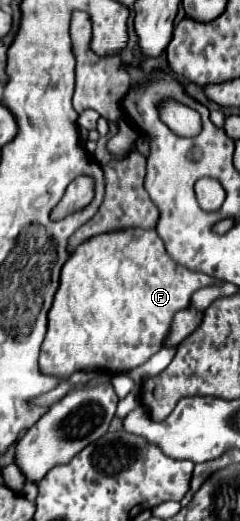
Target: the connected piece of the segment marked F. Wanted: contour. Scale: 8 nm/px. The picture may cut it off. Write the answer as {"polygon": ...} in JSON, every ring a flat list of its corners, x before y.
{"polygon":[[113,231,81,243,61,271,61,285,49,311,49,329,39,355,41,373,67,379,91,365,109,373,143,365,159,351,173,315,191,303,191,295,197,289,211,283,217,283,217,279,169,259,157,231]]}

